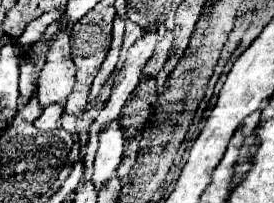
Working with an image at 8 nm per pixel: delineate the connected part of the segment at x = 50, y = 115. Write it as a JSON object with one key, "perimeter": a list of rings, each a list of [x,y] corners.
{"perimeter":[[[52,103],[48,107],[44,107],[42,115],[34,121],[34,125],[40,129],[40,131],[52,131],[58,127],[58,121],[62,117],[62,105],[60,103]]]}

